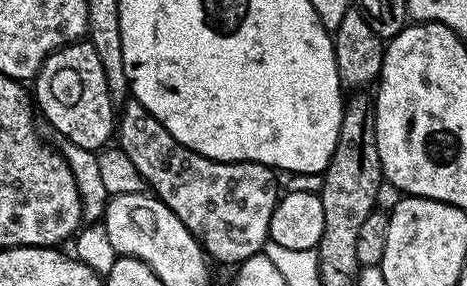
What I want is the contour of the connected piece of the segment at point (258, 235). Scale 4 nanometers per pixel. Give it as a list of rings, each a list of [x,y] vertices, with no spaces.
[[[132,97],[120,108],[115,139],[121,142],[130,165],[149,182],[148,190],[183,221],[210,260],[239,265],[264,248],[271,213],[279,198],[279,175],[274,168],[251,161],[224,163],[203,157],[175,141],[165,126]]]

